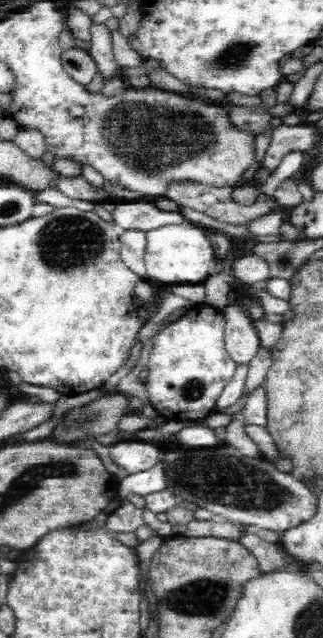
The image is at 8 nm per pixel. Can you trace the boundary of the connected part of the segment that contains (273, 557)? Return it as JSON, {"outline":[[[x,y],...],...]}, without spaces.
{"outline":[[[245,530],[245,534],[241,538],[240,544],[256,557],[262,573],[275,570],[288,559],[288,555],[279,544],[269,544],[261,540],[255,533]]]}

